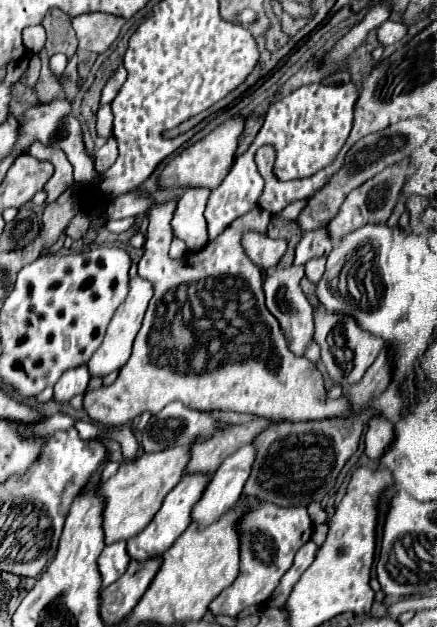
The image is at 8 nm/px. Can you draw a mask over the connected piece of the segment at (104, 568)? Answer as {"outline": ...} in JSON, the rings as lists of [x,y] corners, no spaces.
{"outline":[[[114,542],[106,546],[98,558],[98,570],[102,574],[102,588],[110,586],[116,582],[128,568],[128,552],[126,552],[126,542]]]}

